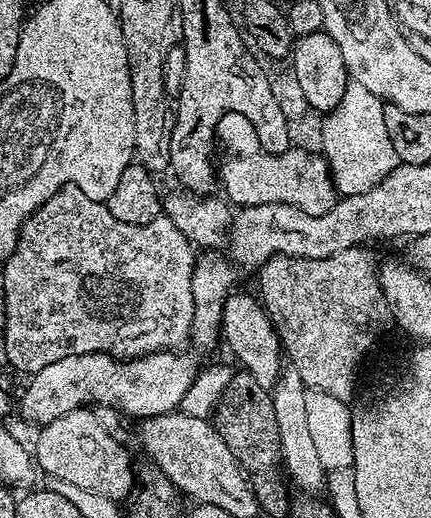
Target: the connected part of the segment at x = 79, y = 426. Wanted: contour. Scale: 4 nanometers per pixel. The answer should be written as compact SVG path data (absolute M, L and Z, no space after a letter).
M76 408L71 414L63 414L55 422L44 425L37 440L37 452L35 448L35 463L44 475L46 472L53 476L54 481L65 481L107 500L121 502L134 491L135 468L133 472L128 450L101 425L93 412L96 411Z

